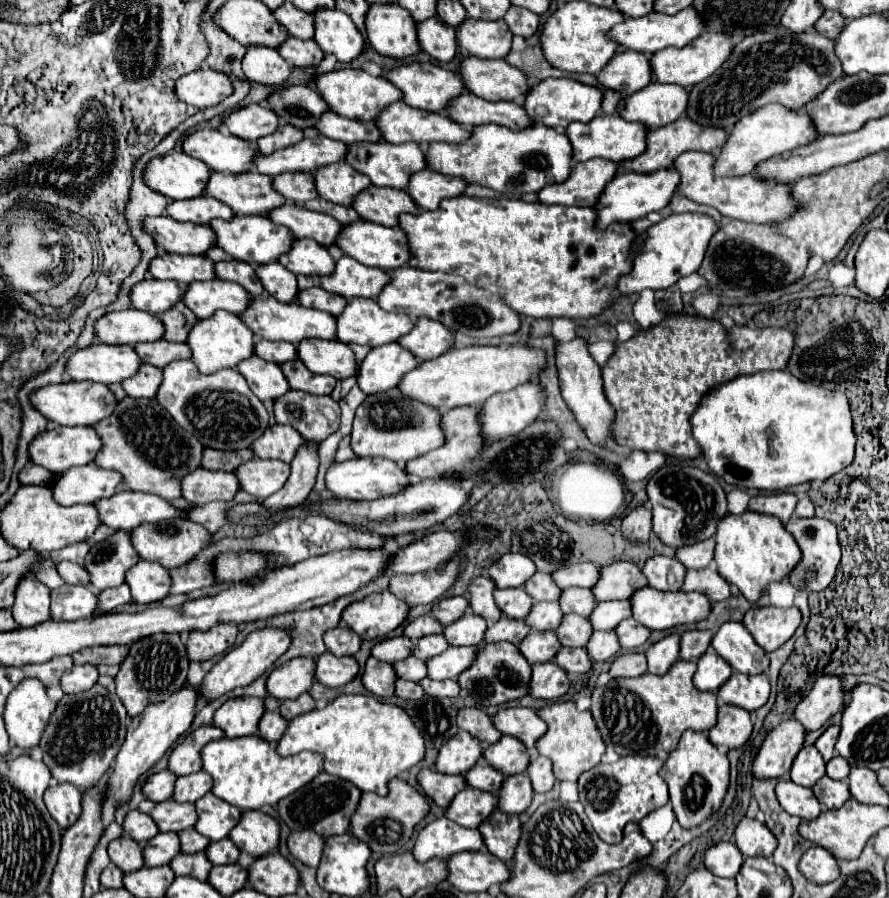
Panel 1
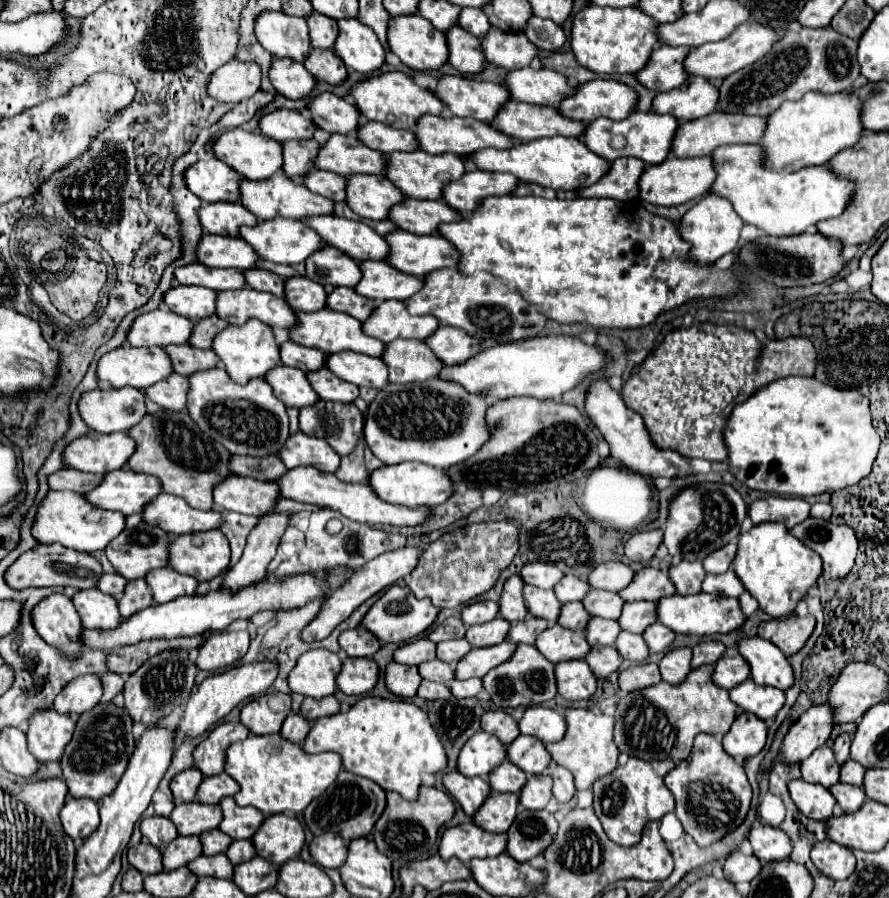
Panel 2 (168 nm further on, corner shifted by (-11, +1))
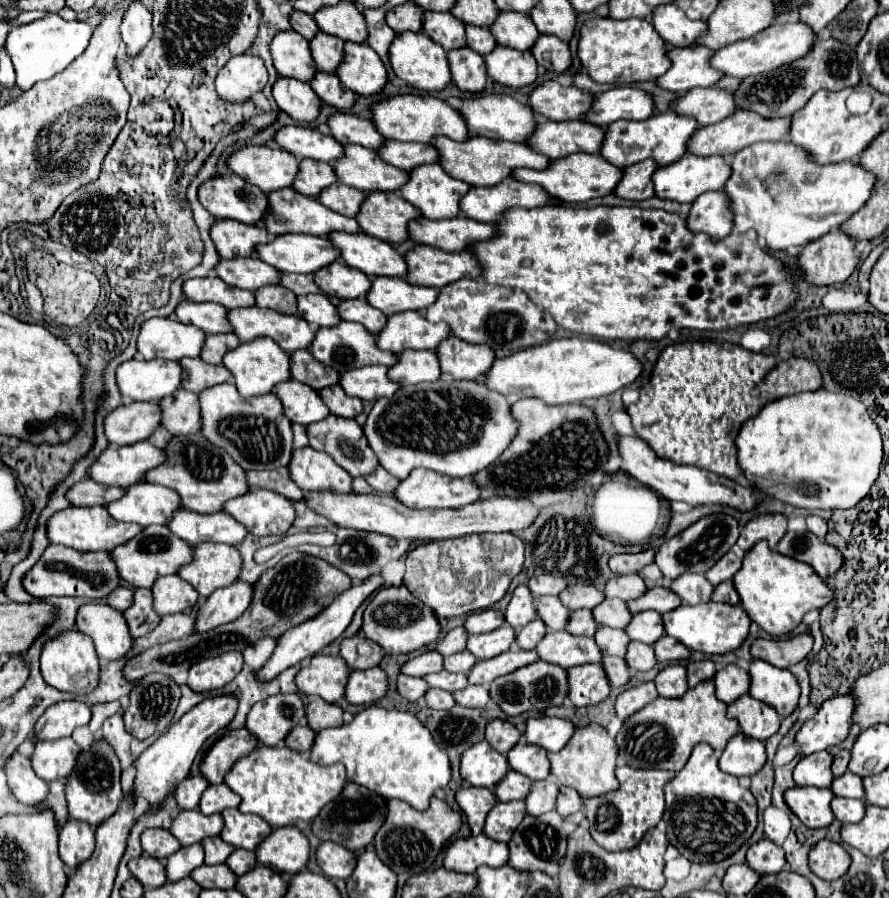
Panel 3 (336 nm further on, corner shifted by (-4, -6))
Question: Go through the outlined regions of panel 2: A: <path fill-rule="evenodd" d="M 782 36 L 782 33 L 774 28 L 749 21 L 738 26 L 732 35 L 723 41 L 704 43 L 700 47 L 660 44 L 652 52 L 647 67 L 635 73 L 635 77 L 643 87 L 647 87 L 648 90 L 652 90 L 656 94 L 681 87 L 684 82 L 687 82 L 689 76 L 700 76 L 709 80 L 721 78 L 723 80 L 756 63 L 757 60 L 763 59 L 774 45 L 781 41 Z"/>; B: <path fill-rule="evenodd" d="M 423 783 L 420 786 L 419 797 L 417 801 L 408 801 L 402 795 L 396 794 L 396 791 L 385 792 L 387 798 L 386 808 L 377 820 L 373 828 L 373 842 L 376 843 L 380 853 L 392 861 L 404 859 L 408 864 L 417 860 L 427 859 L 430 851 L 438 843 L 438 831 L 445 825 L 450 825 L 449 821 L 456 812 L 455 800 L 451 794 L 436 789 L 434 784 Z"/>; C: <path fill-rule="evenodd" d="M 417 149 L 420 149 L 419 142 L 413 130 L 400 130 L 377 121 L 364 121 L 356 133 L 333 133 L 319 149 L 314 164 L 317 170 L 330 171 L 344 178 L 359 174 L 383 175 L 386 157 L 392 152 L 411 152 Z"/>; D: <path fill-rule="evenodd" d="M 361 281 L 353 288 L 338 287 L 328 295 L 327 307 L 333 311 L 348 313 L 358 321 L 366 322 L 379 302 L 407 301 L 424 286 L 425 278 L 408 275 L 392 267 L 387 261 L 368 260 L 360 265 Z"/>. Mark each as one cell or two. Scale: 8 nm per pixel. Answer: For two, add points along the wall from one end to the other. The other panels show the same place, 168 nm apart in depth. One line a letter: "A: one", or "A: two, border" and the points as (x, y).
A: two, border (691, 48), (683, 60), (683, 66), (689, 75)
B: one
C: two, border (356, 133), (358, 138), (367, 146), (380, 150), (386, 156)
D: two, border (353, 288), (365, 297), (377, 303)

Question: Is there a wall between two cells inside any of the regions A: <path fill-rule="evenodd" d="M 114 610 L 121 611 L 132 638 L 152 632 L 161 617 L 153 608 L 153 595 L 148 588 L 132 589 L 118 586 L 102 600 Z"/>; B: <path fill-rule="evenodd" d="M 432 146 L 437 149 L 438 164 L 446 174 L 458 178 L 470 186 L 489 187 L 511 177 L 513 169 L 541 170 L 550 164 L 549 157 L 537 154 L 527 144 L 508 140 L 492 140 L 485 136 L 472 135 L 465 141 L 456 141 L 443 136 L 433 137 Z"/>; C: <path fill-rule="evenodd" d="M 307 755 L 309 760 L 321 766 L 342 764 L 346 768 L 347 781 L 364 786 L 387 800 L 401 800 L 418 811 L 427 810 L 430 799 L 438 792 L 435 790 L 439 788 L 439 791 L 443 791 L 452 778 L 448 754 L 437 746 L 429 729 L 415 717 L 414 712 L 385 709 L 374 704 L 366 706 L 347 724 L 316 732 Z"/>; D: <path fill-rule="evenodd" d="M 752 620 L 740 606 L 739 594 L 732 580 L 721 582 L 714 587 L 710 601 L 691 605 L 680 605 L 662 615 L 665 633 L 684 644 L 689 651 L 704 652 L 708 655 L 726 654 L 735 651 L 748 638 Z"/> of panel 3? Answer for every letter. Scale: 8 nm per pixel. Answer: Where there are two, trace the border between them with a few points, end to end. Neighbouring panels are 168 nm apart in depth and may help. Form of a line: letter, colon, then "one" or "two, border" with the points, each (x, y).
A: two, border (134, 589), (132, 602), (121, 612)
B: one
C: one
D: two, border (710, 601), (725, 602), (739, 604)

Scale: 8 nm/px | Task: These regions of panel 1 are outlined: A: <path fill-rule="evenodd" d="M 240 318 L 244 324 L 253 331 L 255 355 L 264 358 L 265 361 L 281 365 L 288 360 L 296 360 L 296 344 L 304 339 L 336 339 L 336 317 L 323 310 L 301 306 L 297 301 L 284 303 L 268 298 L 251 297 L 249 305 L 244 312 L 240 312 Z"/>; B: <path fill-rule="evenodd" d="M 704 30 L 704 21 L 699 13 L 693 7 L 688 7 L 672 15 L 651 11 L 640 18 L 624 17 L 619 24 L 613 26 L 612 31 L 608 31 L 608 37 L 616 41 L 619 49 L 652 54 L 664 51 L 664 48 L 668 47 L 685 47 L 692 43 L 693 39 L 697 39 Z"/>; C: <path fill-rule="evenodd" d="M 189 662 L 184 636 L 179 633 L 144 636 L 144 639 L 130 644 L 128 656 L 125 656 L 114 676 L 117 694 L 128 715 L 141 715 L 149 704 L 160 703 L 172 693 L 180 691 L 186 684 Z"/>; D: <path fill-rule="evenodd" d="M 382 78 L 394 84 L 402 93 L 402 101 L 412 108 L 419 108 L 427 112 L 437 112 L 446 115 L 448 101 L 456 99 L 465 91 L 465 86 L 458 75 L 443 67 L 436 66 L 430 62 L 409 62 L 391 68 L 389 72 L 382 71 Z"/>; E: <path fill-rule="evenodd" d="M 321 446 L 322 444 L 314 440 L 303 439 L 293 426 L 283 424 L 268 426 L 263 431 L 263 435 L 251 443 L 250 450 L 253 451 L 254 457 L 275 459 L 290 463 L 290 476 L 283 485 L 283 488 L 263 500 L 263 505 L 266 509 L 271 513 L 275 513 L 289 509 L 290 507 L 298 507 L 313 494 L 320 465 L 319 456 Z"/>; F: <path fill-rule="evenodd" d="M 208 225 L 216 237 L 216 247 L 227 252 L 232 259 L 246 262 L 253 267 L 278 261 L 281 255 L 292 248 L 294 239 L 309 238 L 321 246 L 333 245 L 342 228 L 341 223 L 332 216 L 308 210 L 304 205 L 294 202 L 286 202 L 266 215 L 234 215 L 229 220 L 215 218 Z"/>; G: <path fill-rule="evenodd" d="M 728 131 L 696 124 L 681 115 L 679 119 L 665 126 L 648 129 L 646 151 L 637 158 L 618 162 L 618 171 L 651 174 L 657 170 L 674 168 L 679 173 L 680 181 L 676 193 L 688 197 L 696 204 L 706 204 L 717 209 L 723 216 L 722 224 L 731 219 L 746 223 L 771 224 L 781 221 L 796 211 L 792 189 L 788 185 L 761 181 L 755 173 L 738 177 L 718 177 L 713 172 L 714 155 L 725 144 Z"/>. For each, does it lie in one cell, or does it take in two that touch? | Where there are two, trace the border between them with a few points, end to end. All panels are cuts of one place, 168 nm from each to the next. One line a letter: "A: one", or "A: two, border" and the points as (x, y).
A: two, border (255, 340), (264, 338), (289, 341), (295, 344)
B: one
C: one
D: one
E: two, border (305, 439), (295, 452), (291, 462)
F: two, border (265, 217), (268, 217), (274, 223), (283, 225), (294, 238)
G: two, border (714, 154), (709, 151), (687, 150), (671, 164), (672, 167)

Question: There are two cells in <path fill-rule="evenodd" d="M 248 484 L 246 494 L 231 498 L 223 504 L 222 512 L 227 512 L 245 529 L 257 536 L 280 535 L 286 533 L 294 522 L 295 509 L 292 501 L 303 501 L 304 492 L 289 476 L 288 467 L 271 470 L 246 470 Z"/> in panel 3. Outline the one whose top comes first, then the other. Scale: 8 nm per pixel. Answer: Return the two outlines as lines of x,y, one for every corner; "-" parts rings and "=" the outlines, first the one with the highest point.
288,467
271,470
246,470
248,489
265,489
282,494
291,501
303,501
304,492
289,476
=
248,489
246,494
227,500
222,512
227,512
249,533
260,537
286,533
295,518
291,500
265,489

